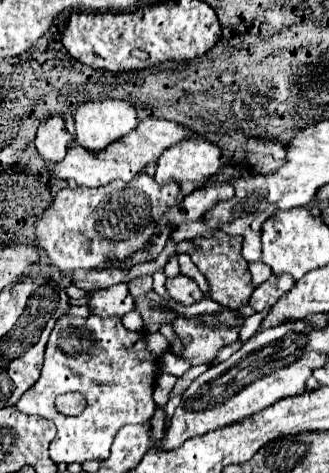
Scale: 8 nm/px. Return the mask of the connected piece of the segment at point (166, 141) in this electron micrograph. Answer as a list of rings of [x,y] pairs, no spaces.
[[[144,119],[136,125],[134,133],[128,133],[126,137],[120,137],[118,141],[114,141],[114,145],[102,149],[102,153],[90,153],[88,149],[82,149],[82,145],[72,141],[66,157],[62,161],[58,161],[56,165],[48,167],[48,173],[54,179],[76,181],[76,185],[84,185],[84,187],[100,187],[100,185],[106,185],[114,179],[130,181],[148,163],[158,161],[158,157],[164,149],[184,141],[186,137],[188,137],[188,129],[184,129],[182,125],[178,125],[174,121]]]

